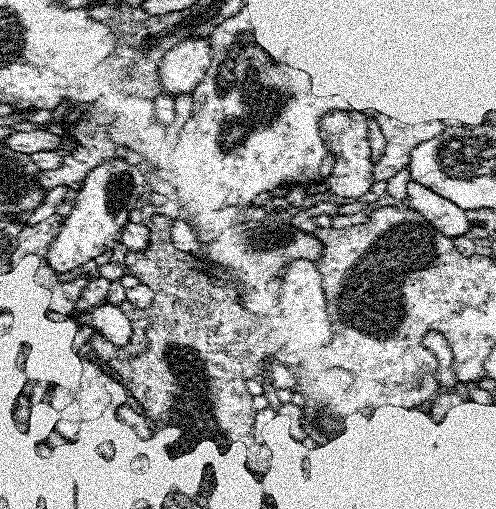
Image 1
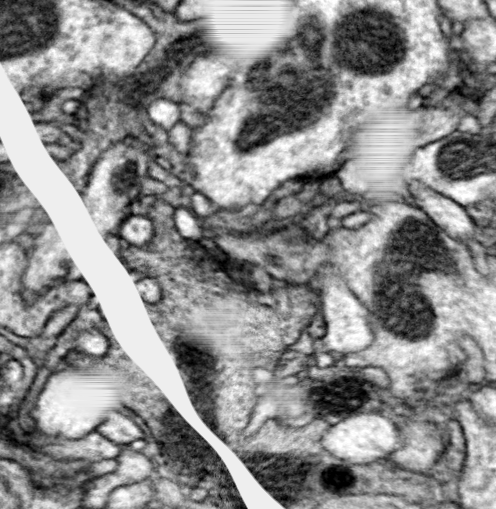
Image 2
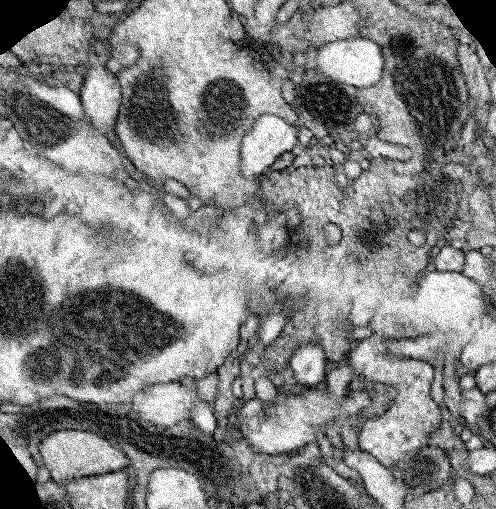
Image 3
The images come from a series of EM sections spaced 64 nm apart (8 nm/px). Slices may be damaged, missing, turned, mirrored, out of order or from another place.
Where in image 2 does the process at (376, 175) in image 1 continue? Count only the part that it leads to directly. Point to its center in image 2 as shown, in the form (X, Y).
(423, 126)

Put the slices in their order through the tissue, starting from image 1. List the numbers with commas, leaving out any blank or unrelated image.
1, 2, 3

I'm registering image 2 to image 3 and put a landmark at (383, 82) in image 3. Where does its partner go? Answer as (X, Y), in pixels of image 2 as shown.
(315, 446)

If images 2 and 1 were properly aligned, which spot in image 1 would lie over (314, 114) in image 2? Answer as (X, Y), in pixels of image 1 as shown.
(285, 115)

